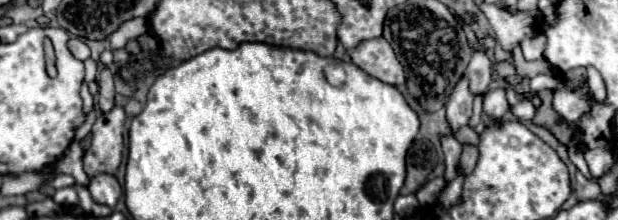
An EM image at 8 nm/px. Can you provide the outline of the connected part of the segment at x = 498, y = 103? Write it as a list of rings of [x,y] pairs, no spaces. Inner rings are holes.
[[[503,86],[491,88],[491,90],[485,94],[483,110],[487,112],[487,116],[489,116],[491,120],[501,120],[501,118],[503,118],[503,114],[509,110],[509,104],[507,104],[507,98],[505,98],[505,88],[503,88]]]

